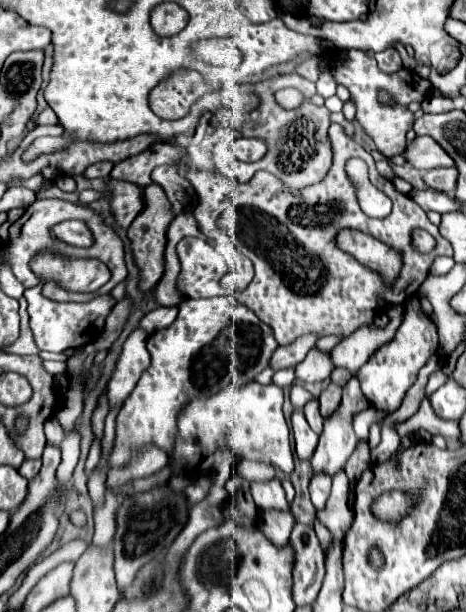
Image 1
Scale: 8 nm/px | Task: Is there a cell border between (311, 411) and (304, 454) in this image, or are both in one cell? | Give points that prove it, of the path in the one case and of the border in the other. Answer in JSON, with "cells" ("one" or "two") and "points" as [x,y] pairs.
{"cells":"two","points":[[302,411],[311,430],[318,435]]}

